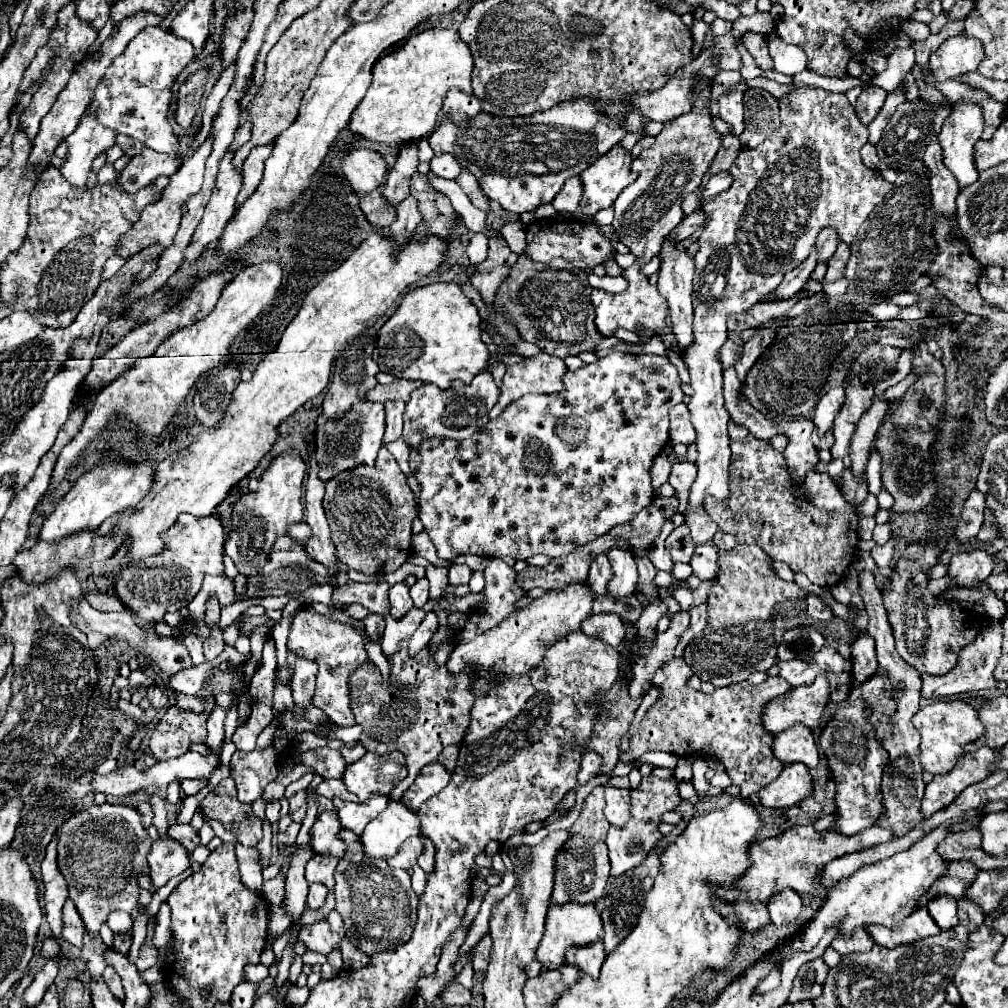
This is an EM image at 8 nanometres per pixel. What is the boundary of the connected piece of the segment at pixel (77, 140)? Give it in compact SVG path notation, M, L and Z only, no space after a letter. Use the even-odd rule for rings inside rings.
M85 112L77 130L67 138L69 156L61 168L65 180L73 186L85 186L95 156L115 144L115 130L101 126L91 112Z

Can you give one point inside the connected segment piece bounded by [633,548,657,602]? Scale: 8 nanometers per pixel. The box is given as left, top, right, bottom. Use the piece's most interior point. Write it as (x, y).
(647, 571)

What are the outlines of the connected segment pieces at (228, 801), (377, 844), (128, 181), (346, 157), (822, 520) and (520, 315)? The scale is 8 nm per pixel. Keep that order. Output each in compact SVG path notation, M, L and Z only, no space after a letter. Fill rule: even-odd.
M233 778L221 780L201 802L207 818L219 820L229 832L237 836L243 846L257 846L263 838L261 820L253 814L251 806L237 800L237 788Z
M389 798L387 808L367 824L361 842L369 858L387 858L393 856L411 834L419 832L421 826L417 812L409 810L401 800Z
M145 146L139 156L131 158L131 162L127 164L127 168L121 172L121 176L117 180L121 180L121 186L125 188L125 192L133 194L133 192L145 188L147 184L155 182L155 178L159 178L161 174L165 174L165 176L175 174L179 170L179 166L181 166L181 162L177 156L159 154Z
M367 148L345 152L341 158L341 170L351 188L365 194L381 188L387 178L387 166L383 156Z
M729 424L731 466L729 466L729 498L719 502L705 498L707 514L717 522L719 530L737 536L741 544L757 544L771 558L783 560L793 572L803 572L823 588L841 582L845 568L853 560L857 548L859 518L855 508L845 506L845 498L837 494L837 484L829 474L813 472L805 478L805 490L813 494L813 502L793 498L793 482L785 470L783 454L769 440L755 438L745 426Z
M519 256L515 266L509 270L509 278L495 294L495 308L509 314L525 342L537 344L551 356L565 358L589 352L603 340L593 326L591 286L587 282L587 274L563 258L551 260L549 264L537 264Z

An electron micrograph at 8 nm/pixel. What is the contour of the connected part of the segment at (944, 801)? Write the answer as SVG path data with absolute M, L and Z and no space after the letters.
M981 746L977 752L961 754L957 764L947 774L935 776L927 784L925 796L921 800L923 818L929 818L933 812L951 804L953 798L957 798L957 794L961 794L967 786L973 786L975 782L987 778L989 762L993 762L993 758L997 758L997 752Z

